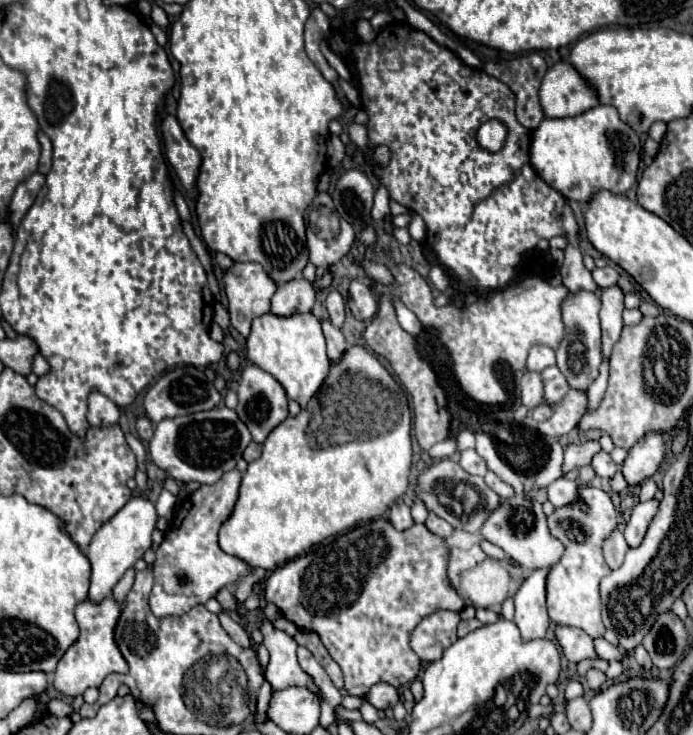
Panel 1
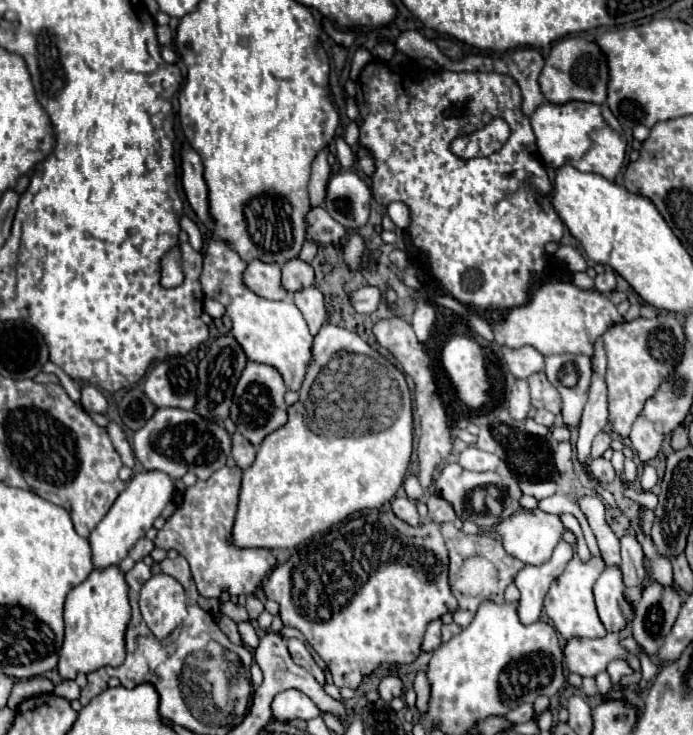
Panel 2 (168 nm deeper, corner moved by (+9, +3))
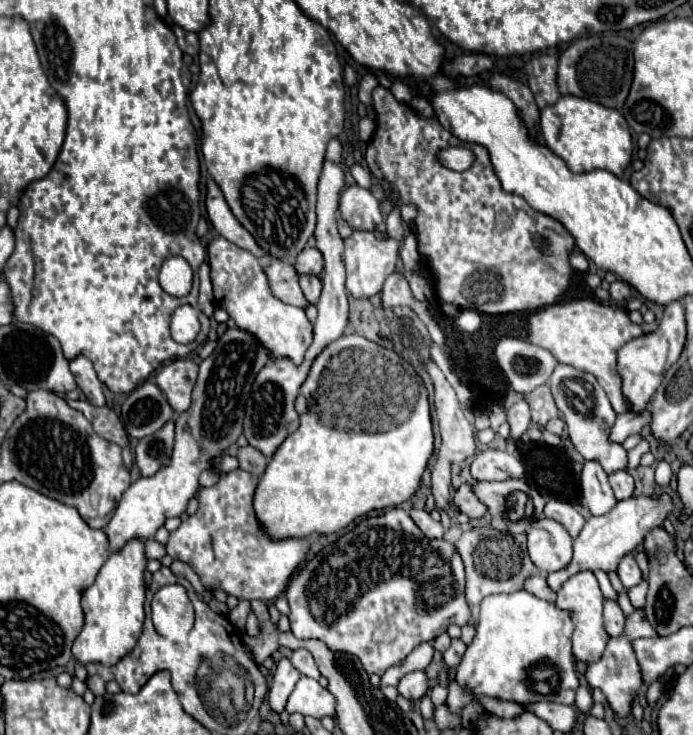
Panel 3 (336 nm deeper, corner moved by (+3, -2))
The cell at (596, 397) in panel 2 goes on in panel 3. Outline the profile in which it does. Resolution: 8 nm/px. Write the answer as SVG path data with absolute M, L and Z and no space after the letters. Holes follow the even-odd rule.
M586 461L580 475L580 483L582 483L584 499L592 515L606 515L618 503L608 483L606 471L600 467L600 463Z

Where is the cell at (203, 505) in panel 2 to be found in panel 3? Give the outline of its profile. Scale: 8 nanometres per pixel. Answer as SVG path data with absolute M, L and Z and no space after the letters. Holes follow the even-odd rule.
M244 469L222 475L216 485L198 491L198 511L180 523L176 537L174 531L170 533L168 555L188 563L200 575L206 591L222 589L238 599L272 601L284 593L290 575L306 557L308 543L304 539L272 541L260 531L252 509L256 485L258 477Z

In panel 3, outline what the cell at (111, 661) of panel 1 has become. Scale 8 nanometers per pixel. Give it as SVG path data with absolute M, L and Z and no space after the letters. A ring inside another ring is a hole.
M140 539L128 541L122 551L112 553L102 565L94 585L90 585L82 595L84 625L72 645L72 655L78 663L116 665L134 649L144 623L144 569L144 541Z

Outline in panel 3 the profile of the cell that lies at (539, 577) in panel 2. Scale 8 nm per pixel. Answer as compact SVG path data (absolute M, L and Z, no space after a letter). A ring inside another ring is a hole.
M660 495L658 499L654 497L634 497L634 499L624 499L618 501L618 505L608 513L608 515L600 515L600 517L590 517L580 535L574 539L572 547L574 547L574 555L572 555L572 563L568 563L568 567L556 571L556 573L548 573L546 575L546 583L552 591L558 591L562 587L562 583L572 577L578 571L590 569L604 569L604 571L616 571L618 561L632 553L640 541L644 539L644 535L648 531L652 531L654 527L662 525L662 521L666 519L666 515L672 511L672 501L668 499L668 495Z

